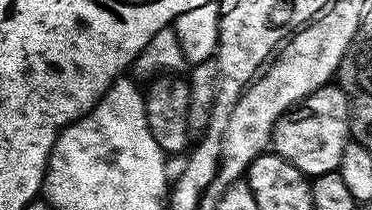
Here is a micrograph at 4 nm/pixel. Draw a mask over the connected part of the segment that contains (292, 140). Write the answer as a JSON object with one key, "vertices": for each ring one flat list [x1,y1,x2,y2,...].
{"vertices":[[322,86,279,118,272,135,273,153,300,168,300,172,307,176,335,173,341,167,347,146,352,142,350,122,352,126,350,101,341,86]]}

